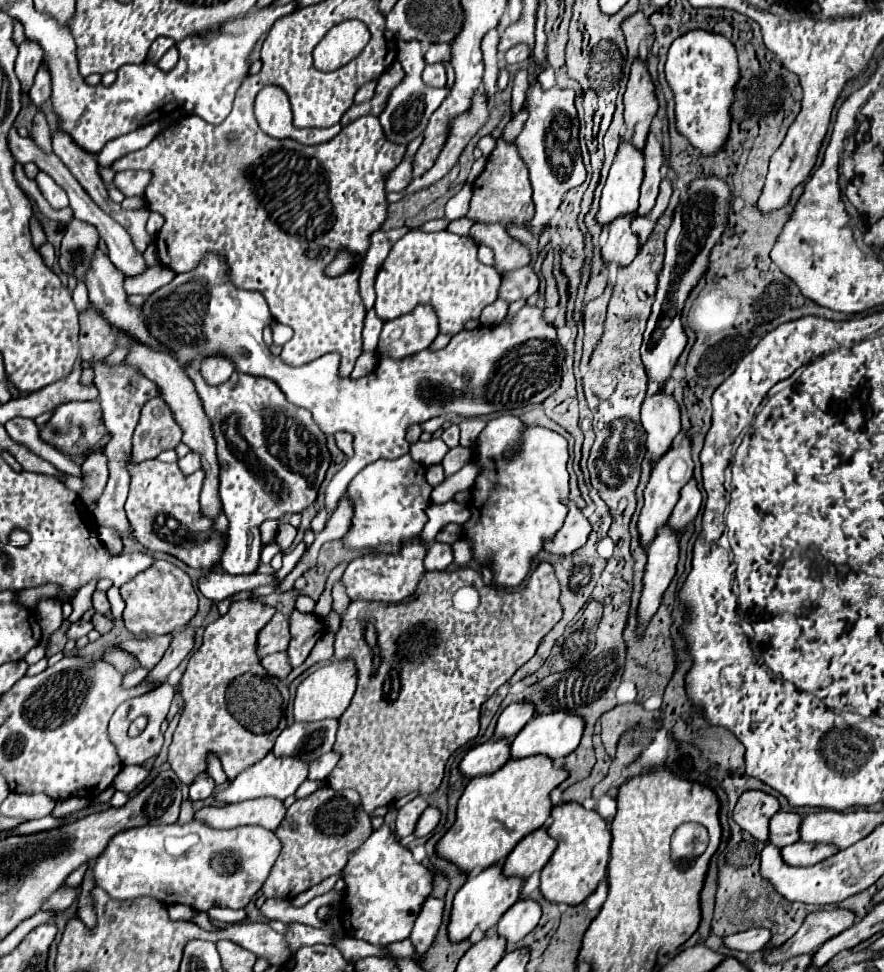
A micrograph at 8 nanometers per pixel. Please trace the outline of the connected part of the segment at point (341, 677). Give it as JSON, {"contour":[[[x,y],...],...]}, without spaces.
{"contour":[[[353,660],[333,662],[327,666],[321,666],[313,674],[309,674],[297,686],[297,694],[295,694],[295,702],[293,702],[295,722],[319,722],[319,720],[327,720],[327,718],[339,718],[347,710],[347,706],[353,698],[355,678],[357,676],[355,676]]]}

